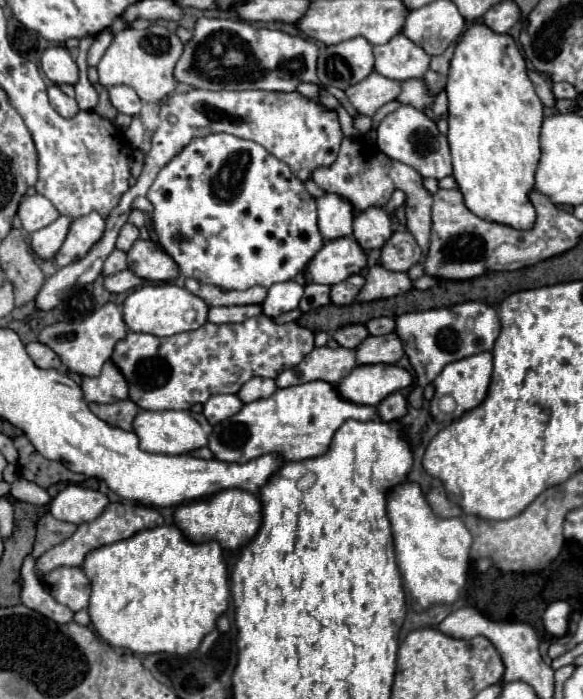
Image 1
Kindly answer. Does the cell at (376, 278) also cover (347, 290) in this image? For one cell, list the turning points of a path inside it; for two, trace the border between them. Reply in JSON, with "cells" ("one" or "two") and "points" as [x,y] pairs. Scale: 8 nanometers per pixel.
{"cells":"two","points":[[356,302],[357,295],[360,293],[361,287],[363,287],[363,285],[365,284],[364,277]]}

